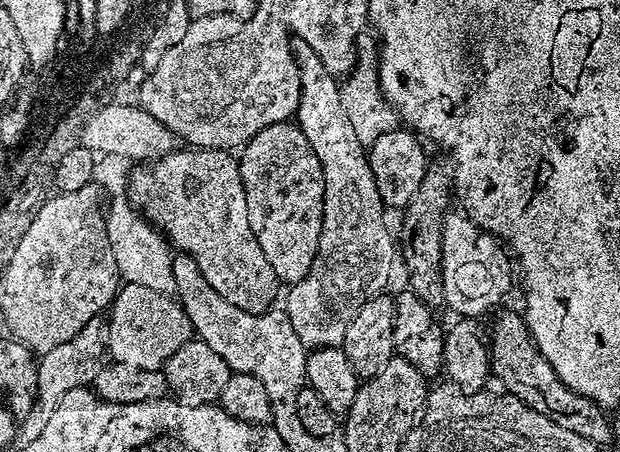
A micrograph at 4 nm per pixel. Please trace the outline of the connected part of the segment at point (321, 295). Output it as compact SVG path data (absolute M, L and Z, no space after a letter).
M294 39L293 57L299 70L301 97L297 107L295 123L302 134L311 142L311 150L321 163L323 170L323 214L321 215L321 233L319 246L315 254L315 262L311 262L311 270L307 270L304 278L288 289L283 311L291 318L291 326L295 326L295 334L304 342L306 349L336 348L344 345L347 326L351 326L351 318L371 298L382 295L389 284L389 275L395 264L395 236L389 233L385 225L387 209L381 202L381 195L373 177L373 167L369 165L366 145L359 142L355 129L351 126L351 118L347 118L347 110L341 101L341 86L323 66L319 54L307 46L307 42Z

